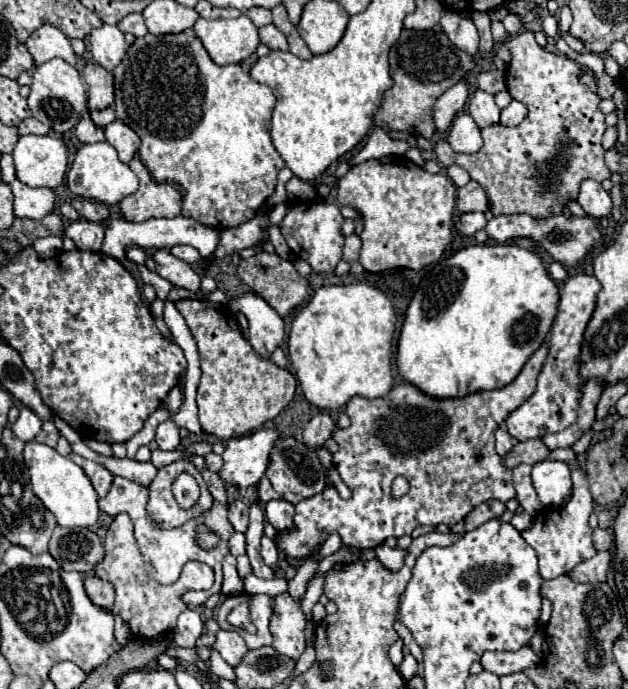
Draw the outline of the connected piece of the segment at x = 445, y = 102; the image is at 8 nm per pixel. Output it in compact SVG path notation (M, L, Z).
M459 82L453 88L449 88L443 96L437 98L437 102L433 106L433 122L435 122L435 130L439 134L447 132L453 118L463 110L467 96L469 96L467 82Z

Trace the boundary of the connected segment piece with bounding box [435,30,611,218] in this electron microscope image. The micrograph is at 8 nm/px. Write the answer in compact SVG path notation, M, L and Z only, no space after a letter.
M531 30L517 32L515 36L511 36L511 40L505 40L503 46L511 52L511 60L505 72L507 90L515 100L521 100L527 106L529 110L527 118L515 128L501 126L501 124L483 128L485 144L475 154L453 152L453 148L445 140L441 140L435 144L435 156L445 168L453 164L465 168L471 180L481 184L481 188L487 192L489 208L493 216L527 212L537 218L537 216L559 214L569 200L577 198L581 180L593 178L597 182L603 182L605 178L611 176L611 170L605 166L605 148L601 144L601 138L607 130L605 114L599 108L601 98L593 94L587 84L581 82L583 76L581 64L567 58L565 54L553 54L543 46L539 46Z

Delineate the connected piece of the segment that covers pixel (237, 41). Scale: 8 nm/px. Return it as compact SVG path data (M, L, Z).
M239 16L233 20L199 18L193 30L203 42L211 60L219 66L243 62L245 58L255 54L257 46L261 44L257 26L253 26L247 16Z

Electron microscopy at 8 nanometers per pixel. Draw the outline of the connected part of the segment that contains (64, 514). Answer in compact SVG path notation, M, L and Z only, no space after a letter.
M27 442L25 444L25 464L29 468L31 486L33 492L39 496L39 500L45 504L45 508L57 518L59 526L67 528L91 528L99 520L99 496L89 482L87 474L71 460L61 456L55 448L39 442Z

